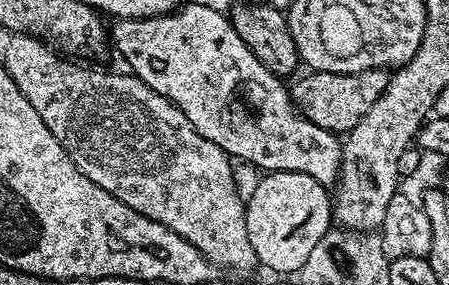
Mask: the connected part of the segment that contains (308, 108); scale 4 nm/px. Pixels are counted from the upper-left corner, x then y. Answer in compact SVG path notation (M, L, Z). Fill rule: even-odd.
M378 67L359 71L353 75L313 70L304 74L308 75L301 74L295 80L297 83L291 84L290 87L296 108L307 119L314 121L314 125L337 133L352 131L354 125L358 125L358 121L362 121L362 117L366 117L366 113L374 109L374 103L382 97L390 80L389 72Z

